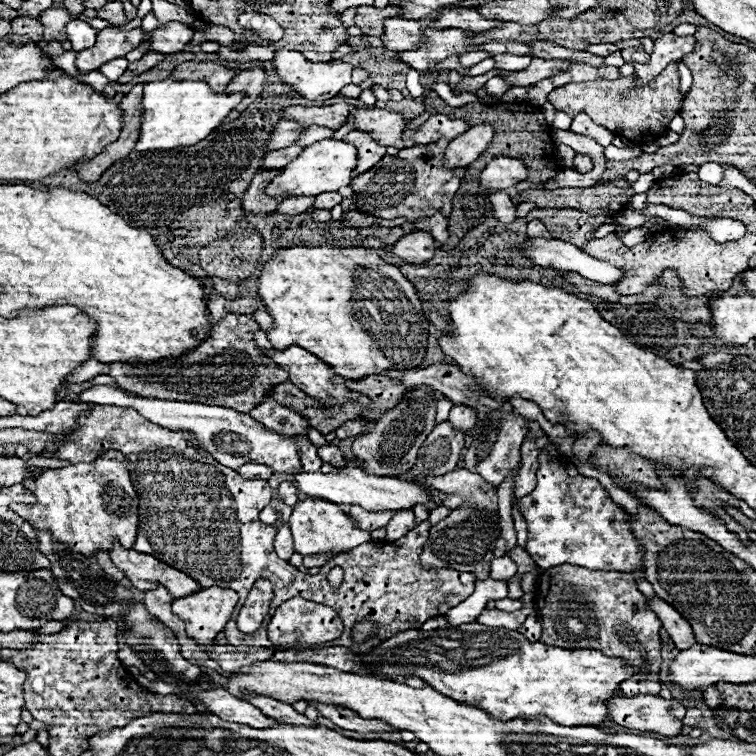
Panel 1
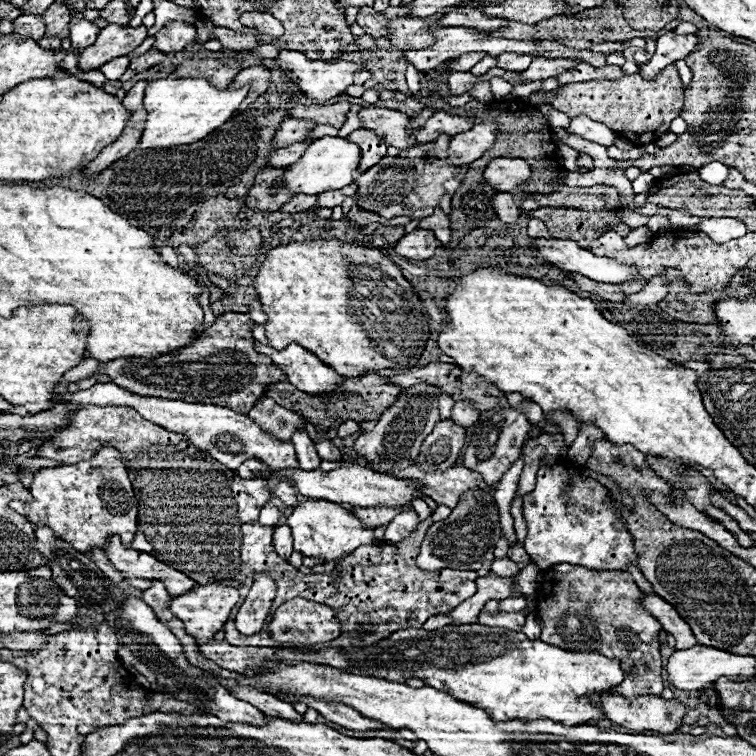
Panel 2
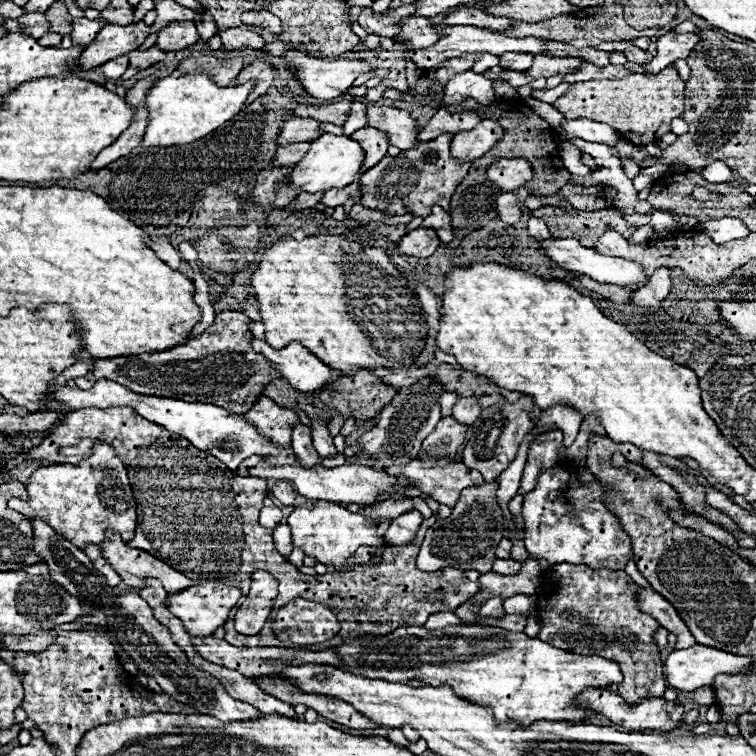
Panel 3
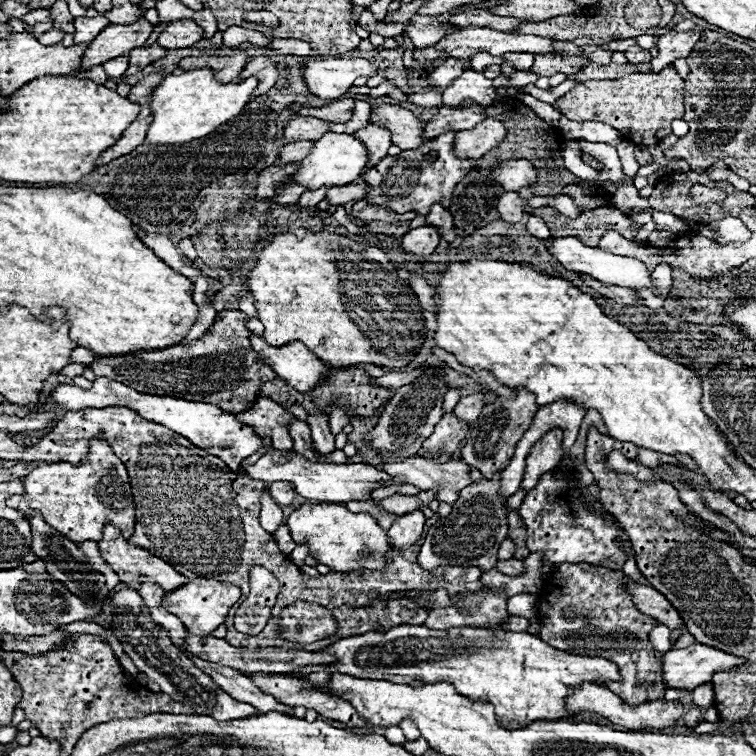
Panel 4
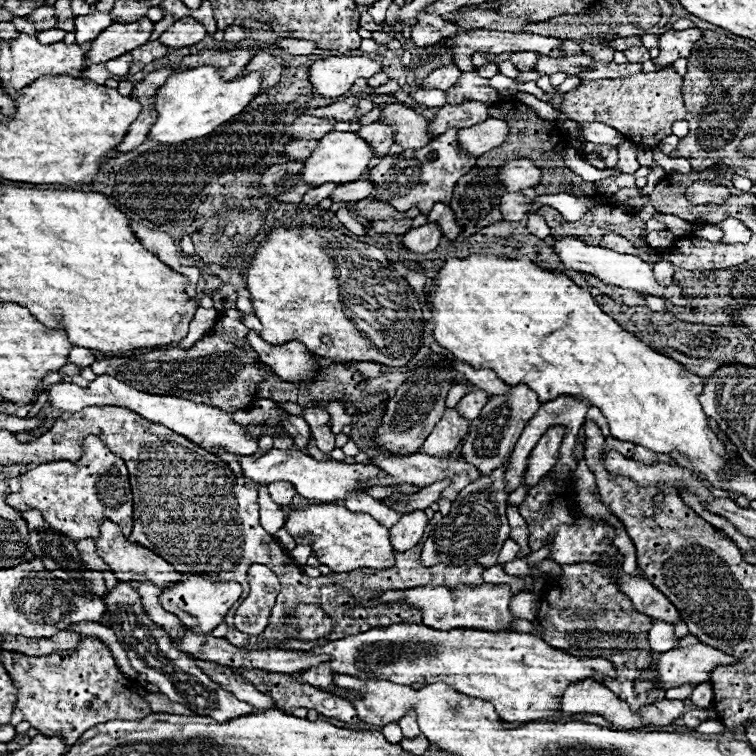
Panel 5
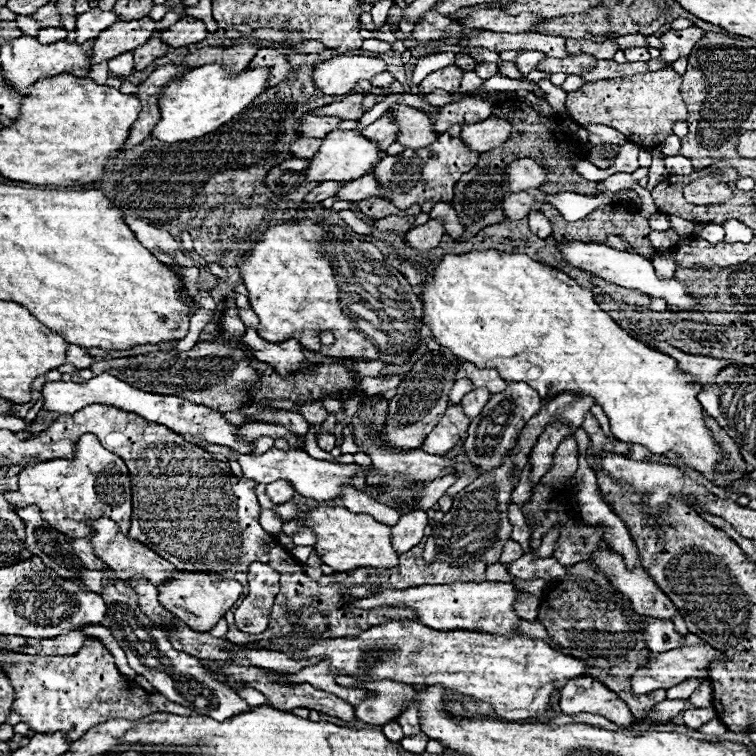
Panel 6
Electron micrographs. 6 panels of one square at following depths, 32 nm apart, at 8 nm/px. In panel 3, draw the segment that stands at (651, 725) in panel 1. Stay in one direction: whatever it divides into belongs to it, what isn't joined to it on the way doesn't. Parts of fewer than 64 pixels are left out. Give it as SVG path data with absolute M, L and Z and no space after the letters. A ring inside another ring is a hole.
M588 688L586 692L582 692L580 696L576 696L576 700L580 700L582 704L588 704L592 710L604 714L608 720L612 720L618 726L626 726L630 730L662 730L662 732L670 732L674 728L680 726L680 720L684 716L684 706L678 700L664 700L664 698L644 698L636 704L626 704L624 698L620 698L618 694L610 692L610 690L594 690Z

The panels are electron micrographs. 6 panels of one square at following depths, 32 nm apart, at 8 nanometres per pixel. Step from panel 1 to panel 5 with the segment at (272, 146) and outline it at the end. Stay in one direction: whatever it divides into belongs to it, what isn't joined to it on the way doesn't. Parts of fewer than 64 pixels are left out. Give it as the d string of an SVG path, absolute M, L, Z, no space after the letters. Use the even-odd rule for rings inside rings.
M300 116L296 122L292 122L292 126L288 128L286 136L290 140L298 140L298 138L308 138L308 140L320 140L324 134L332 132L332 126L336 122L332 120L324 120L324 118L312 118L312 116Z

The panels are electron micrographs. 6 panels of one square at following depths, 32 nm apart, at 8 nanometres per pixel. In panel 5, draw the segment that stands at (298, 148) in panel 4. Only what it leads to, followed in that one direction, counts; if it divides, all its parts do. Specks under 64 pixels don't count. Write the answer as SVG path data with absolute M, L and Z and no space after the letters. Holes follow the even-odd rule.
M294 140L294 142L286 144L284 158L288 162L294 162L294 160L302 162L306 156L312 154L312 150L316 148L316 144L318 144L318 140Z

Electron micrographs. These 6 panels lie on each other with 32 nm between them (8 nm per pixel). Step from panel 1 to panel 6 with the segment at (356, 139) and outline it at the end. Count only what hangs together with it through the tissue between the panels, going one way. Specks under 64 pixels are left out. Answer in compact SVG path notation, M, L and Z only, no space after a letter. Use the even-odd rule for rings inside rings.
M384 114L384 116L378 118L374 124L364 126L360 132L362 132L364 136L368 136L368 140L376 140L376 146L384 148L384 152L386 152L386 148L396 140L396 128L398 128L398 126L390 120L390 116Z

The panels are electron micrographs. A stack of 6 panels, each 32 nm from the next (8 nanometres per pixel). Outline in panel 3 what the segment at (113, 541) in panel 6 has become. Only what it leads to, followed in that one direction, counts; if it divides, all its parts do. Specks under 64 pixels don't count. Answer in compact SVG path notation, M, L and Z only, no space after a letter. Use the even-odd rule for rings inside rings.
M116 532L106 534L102 542L102 552L104 558L122 576L122 580L130 586L146 586L148 580L158 580L162 582L168 594L176 594L194 584L194 580L188 580L182 572L176 572L174 568L160 562L152 554L130 548L128 544L122 542L120 534Z

